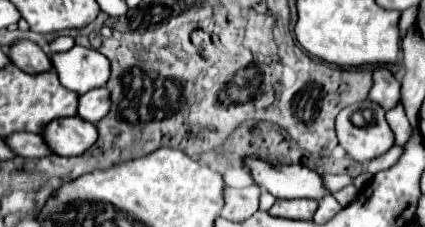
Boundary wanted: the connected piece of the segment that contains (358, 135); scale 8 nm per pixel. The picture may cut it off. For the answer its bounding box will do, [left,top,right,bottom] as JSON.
[335,101,393,163]

